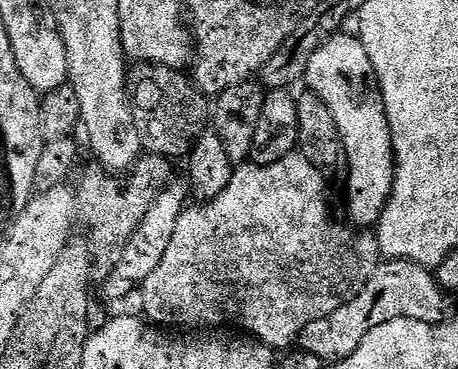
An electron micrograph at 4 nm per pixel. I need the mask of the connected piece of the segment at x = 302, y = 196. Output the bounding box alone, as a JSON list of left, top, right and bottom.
[141,153,356,349]

